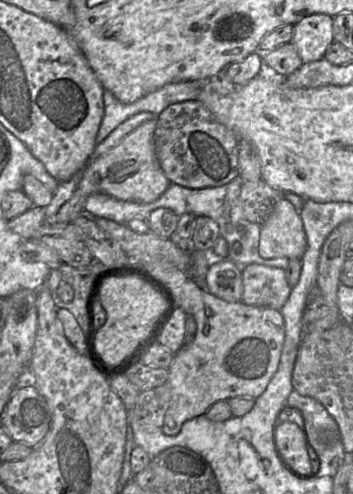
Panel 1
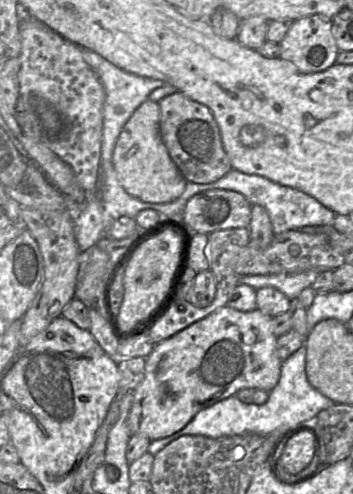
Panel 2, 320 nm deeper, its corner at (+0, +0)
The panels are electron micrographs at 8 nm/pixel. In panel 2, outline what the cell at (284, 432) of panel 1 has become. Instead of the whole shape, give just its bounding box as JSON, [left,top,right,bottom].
[281,432,314,475]

